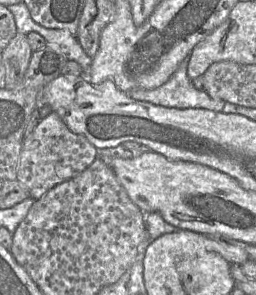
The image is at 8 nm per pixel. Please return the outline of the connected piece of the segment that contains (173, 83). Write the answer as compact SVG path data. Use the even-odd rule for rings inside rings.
M188 58L184 59L170 79L158 88L134 89L128 94L139 102L168 108L201 108L223 112L226 102L211 98L203 89L194 87L187 74Z

